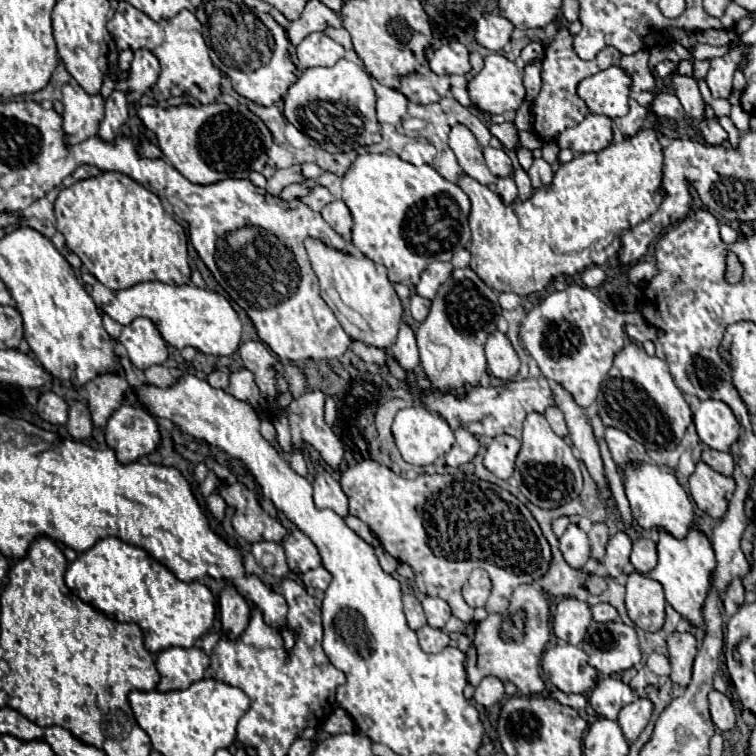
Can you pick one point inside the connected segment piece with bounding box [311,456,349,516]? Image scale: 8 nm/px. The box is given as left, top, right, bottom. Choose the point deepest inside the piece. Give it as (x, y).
(326, 490)

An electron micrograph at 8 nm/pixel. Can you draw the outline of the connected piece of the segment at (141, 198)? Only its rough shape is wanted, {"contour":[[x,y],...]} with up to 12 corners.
{"contour":[[119,172],[63,188],[57,230],[109,290],[189,284],[185,230]]}

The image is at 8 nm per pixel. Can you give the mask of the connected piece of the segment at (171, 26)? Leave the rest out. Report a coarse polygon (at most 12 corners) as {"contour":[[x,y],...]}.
{"contour":[[119,2],[107,28],[123,50],[151,50],[161,64],[157,104],[221,96],[203,24],[189,10],[151,20]]}

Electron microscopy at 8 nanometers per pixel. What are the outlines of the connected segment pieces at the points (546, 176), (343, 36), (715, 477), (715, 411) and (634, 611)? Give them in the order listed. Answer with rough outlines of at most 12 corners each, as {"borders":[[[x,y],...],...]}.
{"borders":[[[543,158],[533,160],[529,168],[535,190],[549,186],[553,170]],[[327,26],[323,34],[351,50],[351,36],[345,28]],[[705,462],[689,478],[695,504],[719,520],[735,480]],[[703,400],[693,414],[701,442],[727,452],[739,422],[721,400]],[[637,570],[627,576],[627,614],[645,632],[665,622],[657,580]]]}

